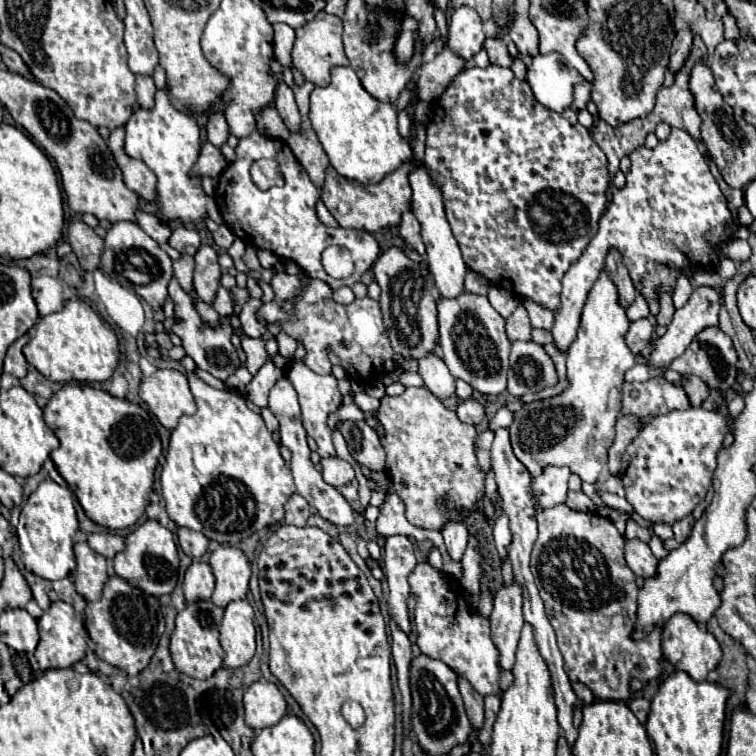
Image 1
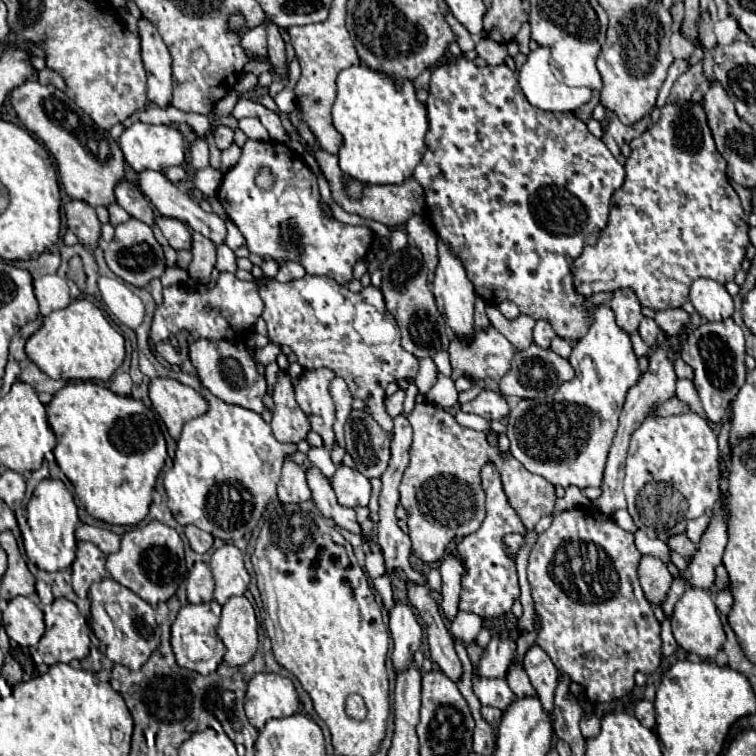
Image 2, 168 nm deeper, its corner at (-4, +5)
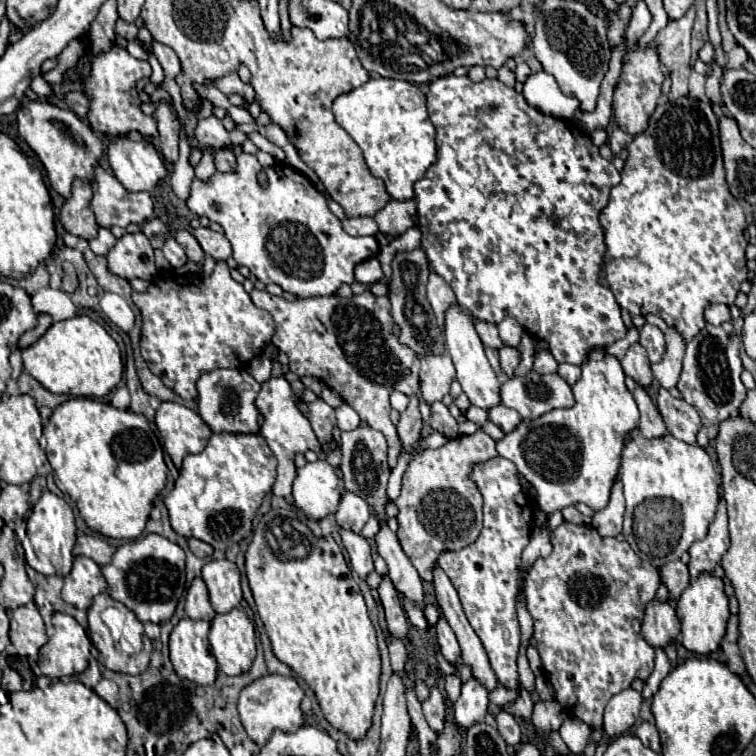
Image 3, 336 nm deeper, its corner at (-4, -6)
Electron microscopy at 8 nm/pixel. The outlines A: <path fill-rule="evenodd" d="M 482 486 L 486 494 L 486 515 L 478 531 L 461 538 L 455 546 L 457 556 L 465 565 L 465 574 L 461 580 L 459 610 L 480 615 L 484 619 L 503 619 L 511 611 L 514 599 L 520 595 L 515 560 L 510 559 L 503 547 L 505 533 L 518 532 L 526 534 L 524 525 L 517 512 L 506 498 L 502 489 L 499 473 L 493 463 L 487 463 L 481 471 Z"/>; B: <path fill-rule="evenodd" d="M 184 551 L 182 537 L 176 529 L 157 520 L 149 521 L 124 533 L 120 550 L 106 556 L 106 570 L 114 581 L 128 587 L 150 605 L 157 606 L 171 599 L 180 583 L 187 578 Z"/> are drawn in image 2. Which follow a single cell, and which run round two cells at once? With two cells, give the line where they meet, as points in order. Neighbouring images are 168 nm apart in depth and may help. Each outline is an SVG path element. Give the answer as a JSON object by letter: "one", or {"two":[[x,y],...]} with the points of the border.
{"A":"one","B":"one"}

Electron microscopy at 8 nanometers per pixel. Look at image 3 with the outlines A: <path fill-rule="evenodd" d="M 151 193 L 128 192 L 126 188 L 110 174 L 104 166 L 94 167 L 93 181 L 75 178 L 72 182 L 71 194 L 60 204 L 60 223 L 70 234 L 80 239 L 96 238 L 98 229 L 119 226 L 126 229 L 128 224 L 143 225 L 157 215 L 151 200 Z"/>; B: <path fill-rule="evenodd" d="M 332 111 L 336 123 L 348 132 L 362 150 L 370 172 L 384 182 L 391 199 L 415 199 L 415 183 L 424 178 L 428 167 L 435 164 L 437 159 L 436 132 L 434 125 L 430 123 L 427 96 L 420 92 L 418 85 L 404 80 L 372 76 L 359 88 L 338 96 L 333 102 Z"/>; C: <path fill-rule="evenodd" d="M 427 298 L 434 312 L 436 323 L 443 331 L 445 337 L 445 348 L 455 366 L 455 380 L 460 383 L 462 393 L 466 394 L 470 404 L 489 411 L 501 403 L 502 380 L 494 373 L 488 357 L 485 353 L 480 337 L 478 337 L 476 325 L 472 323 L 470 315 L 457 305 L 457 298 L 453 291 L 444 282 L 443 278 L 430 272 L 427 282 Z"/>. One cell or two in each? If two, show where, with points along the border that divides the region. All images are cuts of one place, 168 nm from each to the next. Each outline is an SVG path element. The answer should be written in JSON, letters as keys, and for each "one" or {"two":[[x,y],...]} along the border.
{"A":{"two":[[93,181],[94,190],[90,207],[98,227]]},"B":"one","C":{"two":[[456,305],[452,305],[446,311],[443,330]]}}

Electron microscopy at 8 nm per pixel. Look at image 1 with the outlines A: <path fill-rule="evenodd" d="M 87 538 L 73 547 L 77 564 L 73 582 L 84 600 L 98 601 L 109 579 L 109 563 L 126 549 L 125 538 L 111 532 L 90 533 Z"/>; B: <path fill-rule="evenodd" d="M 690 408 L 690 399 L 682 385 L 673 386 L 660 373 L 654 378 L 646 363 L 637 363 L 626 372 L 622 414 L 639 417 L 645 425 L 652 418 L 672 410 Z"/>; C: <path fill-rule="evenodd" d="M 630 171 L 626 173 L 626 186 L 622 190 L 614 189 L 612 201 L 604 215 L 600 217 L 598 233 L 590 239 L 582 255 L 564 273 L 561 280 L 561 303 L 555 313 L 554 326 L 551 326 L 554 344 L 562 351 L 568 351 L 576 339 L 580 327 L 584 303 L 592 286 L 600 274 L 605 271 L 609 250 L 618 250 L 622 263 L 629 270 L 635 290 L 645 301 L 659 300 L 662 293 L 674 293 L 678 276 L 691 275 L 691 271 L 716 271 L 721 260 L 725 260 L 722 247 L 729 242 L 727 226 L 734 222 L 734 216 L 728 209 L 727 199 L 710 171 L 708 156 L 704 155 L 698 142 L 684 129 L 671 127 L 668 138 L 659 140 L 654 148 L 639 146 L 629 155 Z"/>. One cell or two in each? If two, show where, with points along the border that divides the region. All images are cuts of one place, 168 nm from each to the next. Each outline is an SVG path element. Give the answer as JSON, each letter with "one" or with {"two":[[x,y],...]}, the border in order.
{"A":{"two":[[85,542],[97,552],[109,562]]},"B":{"two":[[651,375],[644,381],[625,381]]},"C":"one"}

